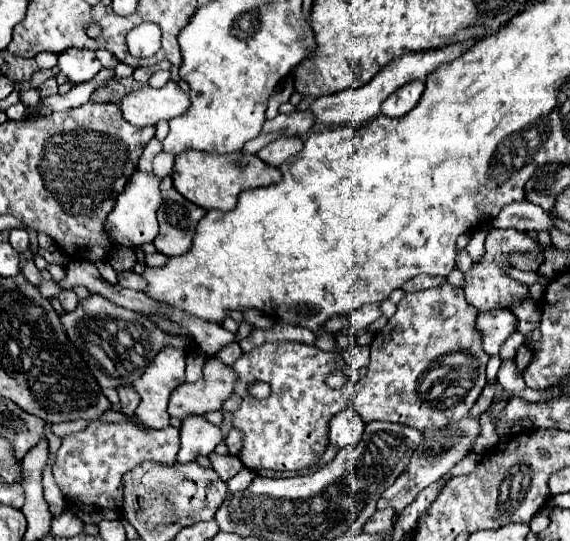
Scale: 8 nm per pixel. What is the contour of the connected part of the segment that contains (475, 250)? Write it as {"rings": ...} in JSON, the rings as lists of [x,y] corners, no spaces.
{"rings":[[[483,230],[473,232],[473,236],[471,236],[469,244],[467,244],[467,252],[469,252],[469,256],[471,256],[473,262],[481,262],[481,254],[485,254],[485,250],[483,250],[485,234],[487,234],[487,232],[483,232]]]}

